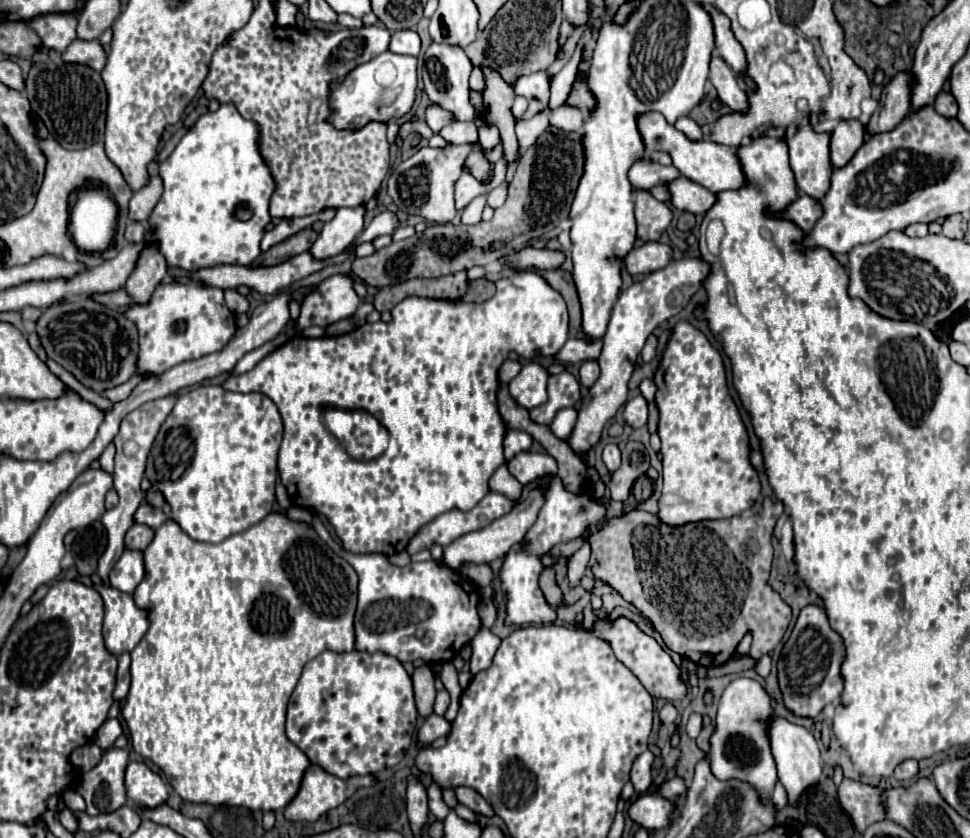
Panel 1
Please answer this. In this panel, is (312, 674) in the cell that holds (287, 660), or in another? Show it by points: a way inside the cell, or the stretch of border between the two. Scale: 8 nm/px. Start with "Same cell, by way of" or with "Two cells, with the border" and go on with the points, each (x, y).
Two cells, with the border (286, 722), (288, 704), (301, 678), (305, 665), (311, 659), (315, 659), (317, 655), (323, 653), (323, 651), (329, 650), (342, 653), (354, 650)

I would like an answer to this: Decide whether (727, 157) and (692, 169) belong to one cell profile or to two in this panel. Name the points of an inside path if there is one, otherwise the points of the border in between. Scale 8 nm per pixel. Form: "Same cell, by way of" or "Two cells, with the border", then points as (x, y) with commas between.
Same cell, by way of (719, 172), (694, 173)

